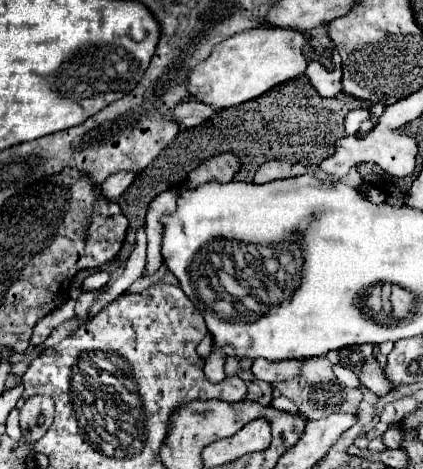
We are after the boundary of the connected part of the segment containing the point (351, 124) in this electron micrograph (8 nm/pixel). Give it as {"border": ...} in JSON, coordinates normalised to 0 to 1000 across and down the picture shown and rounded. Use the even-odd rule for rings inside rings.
{"border":[[[832,235],[823,247],[818,247],[818,281],[827,286],[827,290],[837,290],[842,281],[846,281],[846,273],[851,273],[851,264],[861,260],[861,256],[879,256],[884,247],[879,247],[879,239],[870,239],[870,235]]]}

